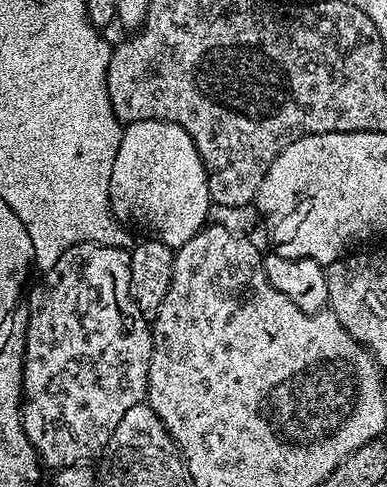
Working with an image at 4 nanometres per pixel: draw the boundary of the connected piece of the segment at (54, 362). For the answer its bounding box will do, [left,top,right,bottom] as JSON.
[20,241,152,471]

